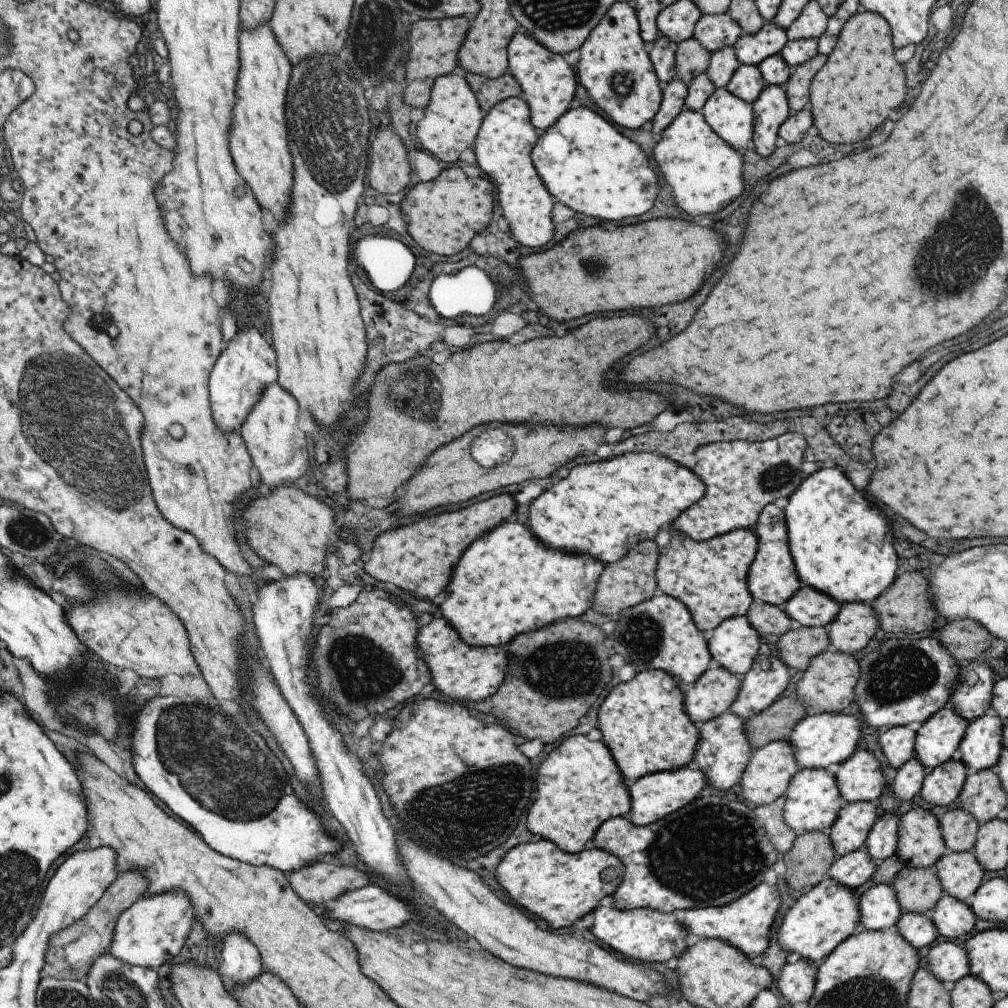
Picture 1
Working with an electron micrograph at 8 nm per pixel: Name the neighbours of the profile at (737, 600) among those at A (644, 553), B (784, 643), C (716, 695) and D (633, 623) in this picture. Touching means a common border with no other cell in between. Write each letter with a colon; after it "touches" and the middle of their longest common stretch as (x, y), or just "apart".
A: touches (655, 564)
B: apart
C: apart
D: touches (684, 605)

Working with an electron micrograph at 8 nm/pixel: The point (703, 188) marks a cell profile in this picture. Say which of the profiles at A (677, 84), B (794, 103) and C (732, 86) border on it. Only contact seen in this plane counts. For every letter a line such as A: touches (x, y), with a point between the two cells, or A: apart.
A: touches (671, 120)
B: apart
C: apart

